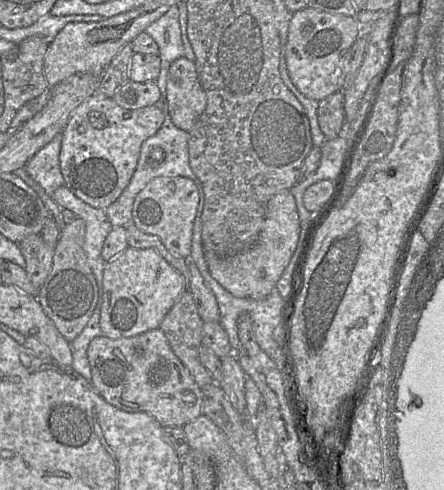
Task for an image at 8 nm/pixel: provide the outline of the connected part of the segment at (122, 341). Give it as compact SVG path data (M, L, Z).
M160 328L128 338L111 339L99 335L90 342L87 356L92 373L92 386L109 404L127 412L147 413L162 428L182 428L201 415L203 402L201 388L196 384L189 370L174 354Z

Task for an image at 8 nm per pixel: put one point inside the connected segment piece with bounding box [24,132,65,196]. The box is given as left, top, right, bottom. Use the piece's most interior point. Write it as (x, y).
(44, 166)

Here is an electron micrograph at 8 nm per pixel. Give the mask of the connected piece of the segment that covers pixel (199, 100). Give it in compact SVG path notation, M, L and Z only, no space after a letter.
M180 57L171 63L167 75L166 98L173 124L189 132L206 107L206 94L194 62Z

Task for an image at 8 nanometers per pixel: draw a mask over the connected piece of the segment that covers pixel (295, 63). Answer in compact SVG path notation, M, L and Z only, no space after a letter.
M309 7L292 14L286 43L286 68L292 83L304 96L320 101L342 89L346 53L356 41L359 28L355 17L332 15Z

